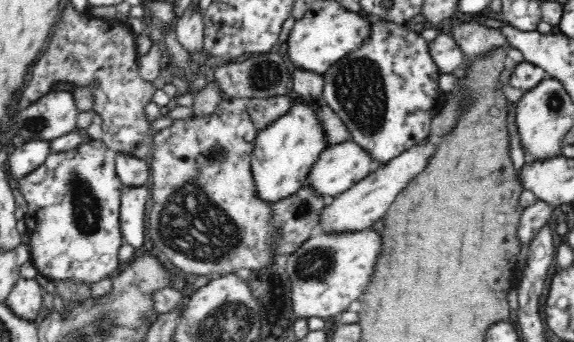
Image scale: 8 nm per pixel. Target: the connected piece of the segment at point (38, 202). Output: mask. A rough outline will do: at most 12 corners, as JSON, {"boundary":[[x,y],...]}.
{"boundary":[[102,139],[19,181],[30,262],[87,286],[120,271],[124,188]]}

